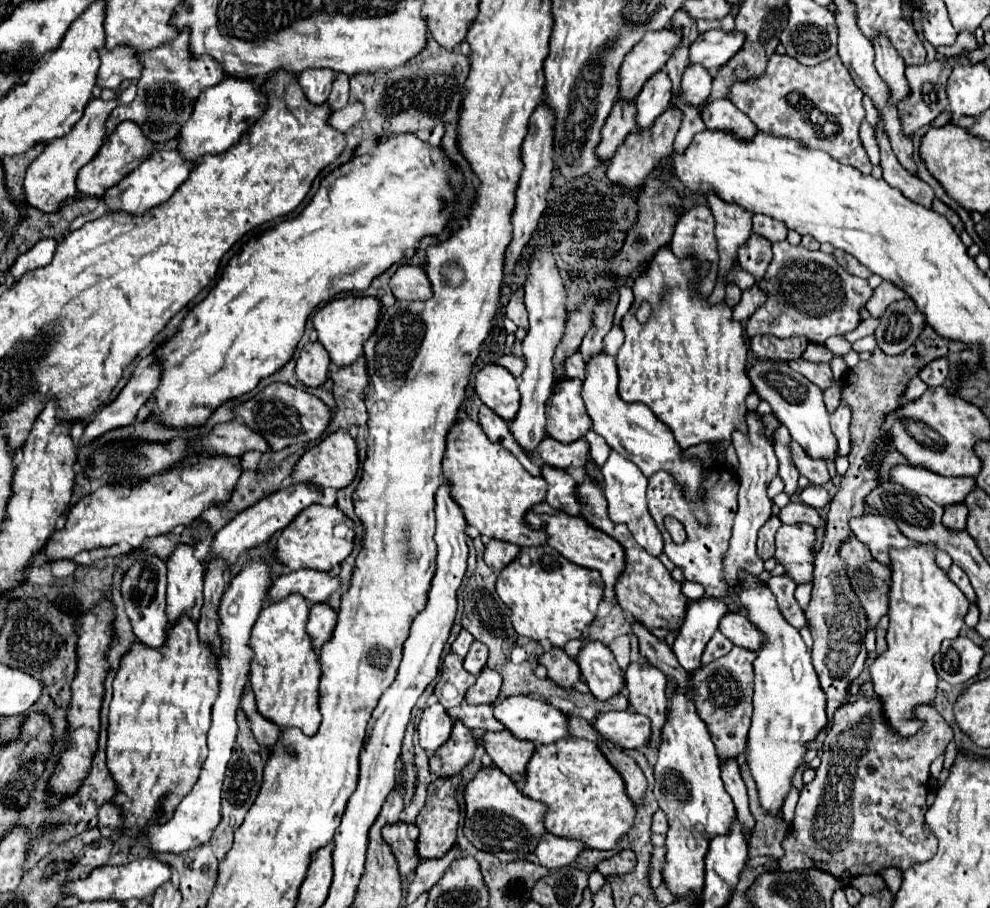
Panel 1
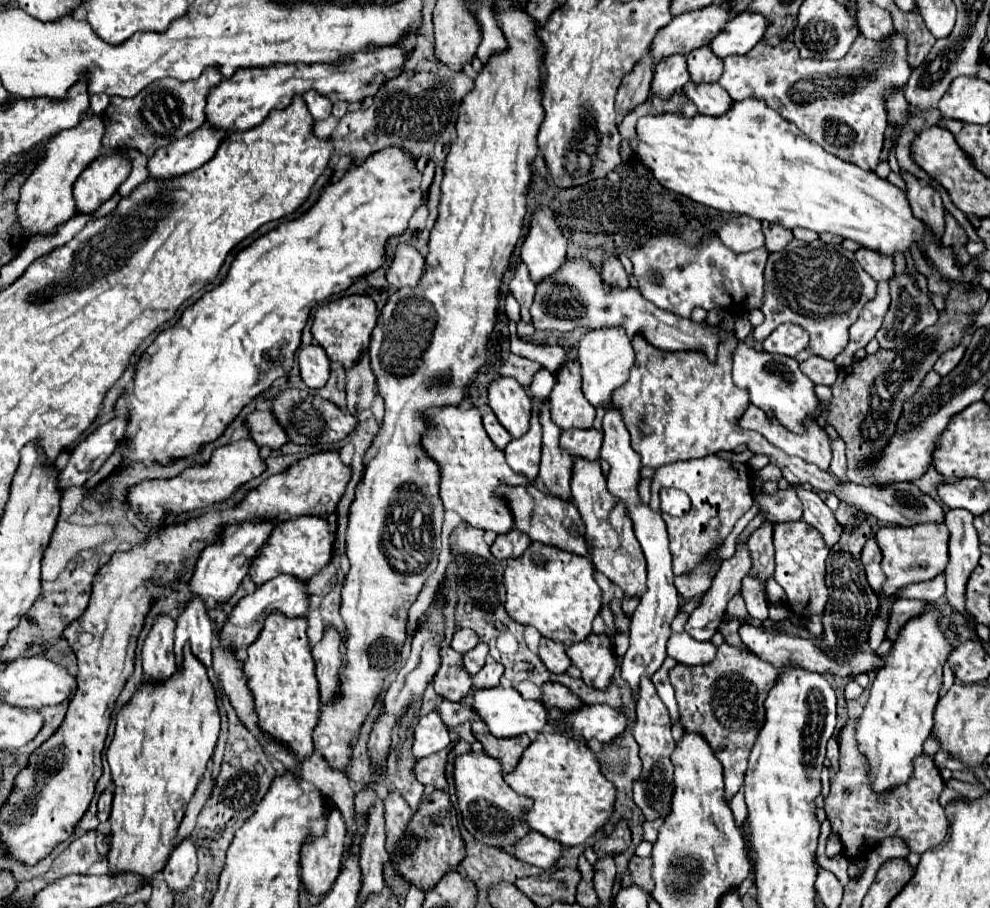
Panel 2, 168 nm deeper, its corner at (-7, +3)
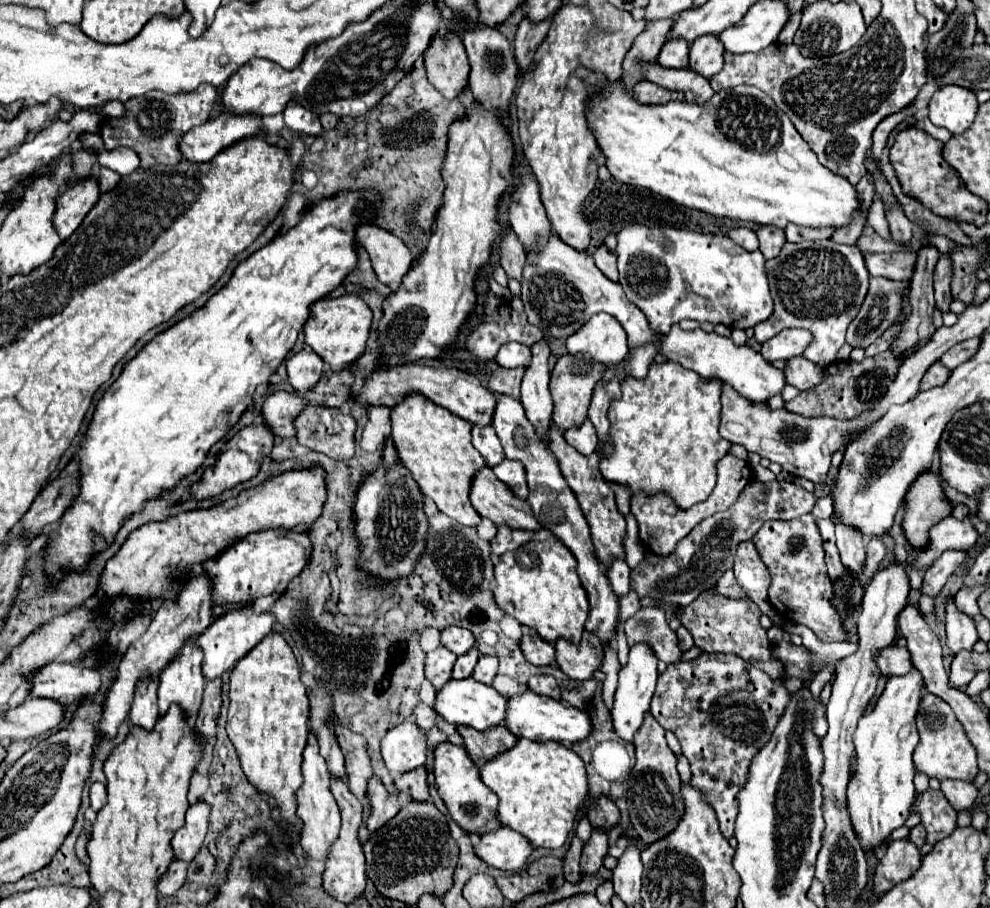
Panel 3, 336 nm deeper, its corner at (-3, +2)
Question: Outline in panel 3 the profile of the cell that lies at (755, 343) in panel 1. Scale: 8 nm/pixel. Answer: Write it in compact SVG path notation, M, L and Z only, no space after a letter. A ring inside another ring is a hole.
M783 329L773 339L763 343L761 355L767 361L791 359L795 355L801 355L811 339L813 337L811 337L811 333L807 329Z

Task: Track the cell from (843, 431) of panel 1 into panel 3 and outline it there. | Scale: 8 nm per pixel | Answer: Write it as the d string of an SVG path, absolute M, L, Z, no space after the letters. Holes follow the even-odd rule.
M839 523L835 525L835 533L837 533L837 547L841 553L841 563L853 577L861 577L863 561L865 561L865 547L861 533L857 529Z

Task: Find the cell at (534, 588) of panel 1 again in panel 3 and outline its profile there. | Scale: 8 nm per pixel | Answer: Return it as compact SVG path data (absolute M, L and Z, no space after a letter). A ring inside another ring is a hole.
M503 525L499 527L497 537L491 541L491 551L501 555L499 563L495 565L495 603L521 625L535 629L547 643L555 643L559 637L579 641L589 615L589 603L587 593L577 577L575 557L561 541L553 537L545 541L531 539L533 531L511 529Z

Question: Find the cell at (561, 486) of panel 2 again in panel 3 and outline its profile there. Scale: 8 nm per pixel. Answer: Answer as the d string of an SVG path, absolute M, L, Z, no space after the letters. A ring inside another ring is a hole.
M545 339L531 345L531 365L525 367L523 383L521 383L521 403L525 407L527 419L533 423L535 431L543 441L547 441L547 431L551 425L553 399L549 393L549 345Z

